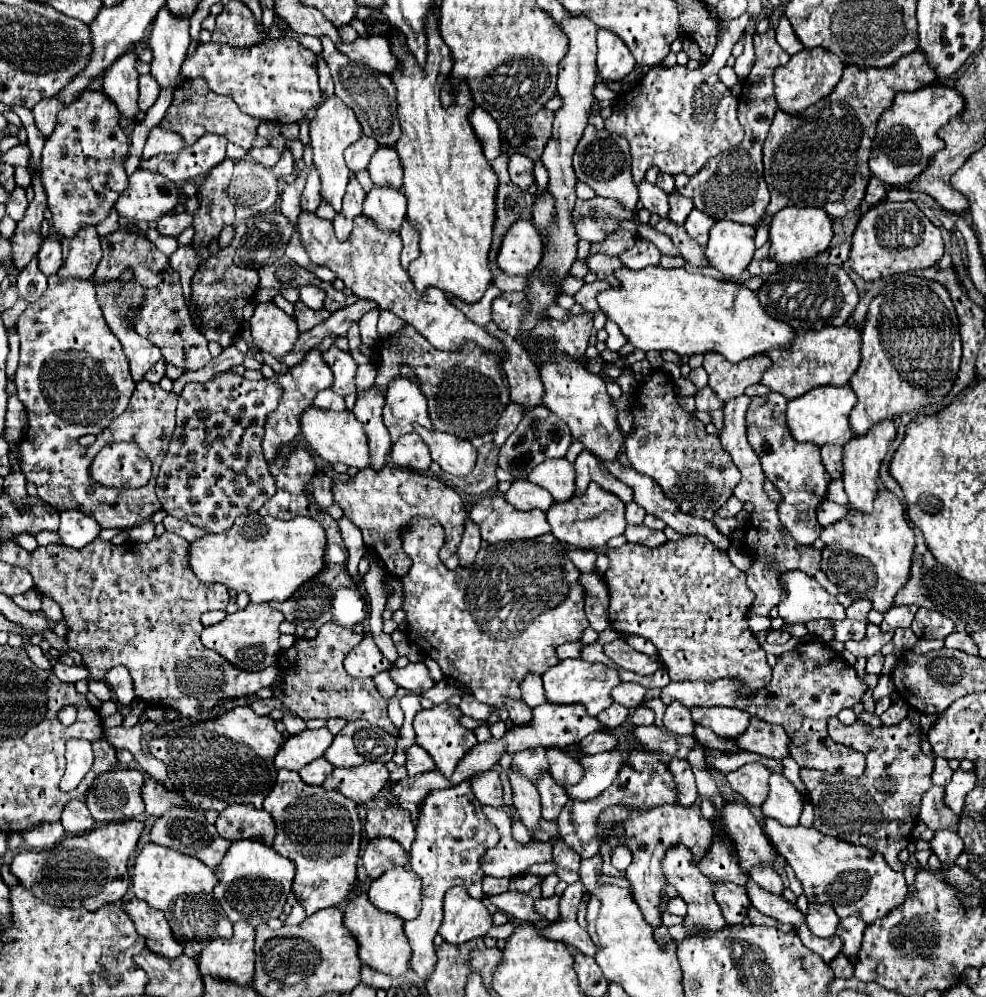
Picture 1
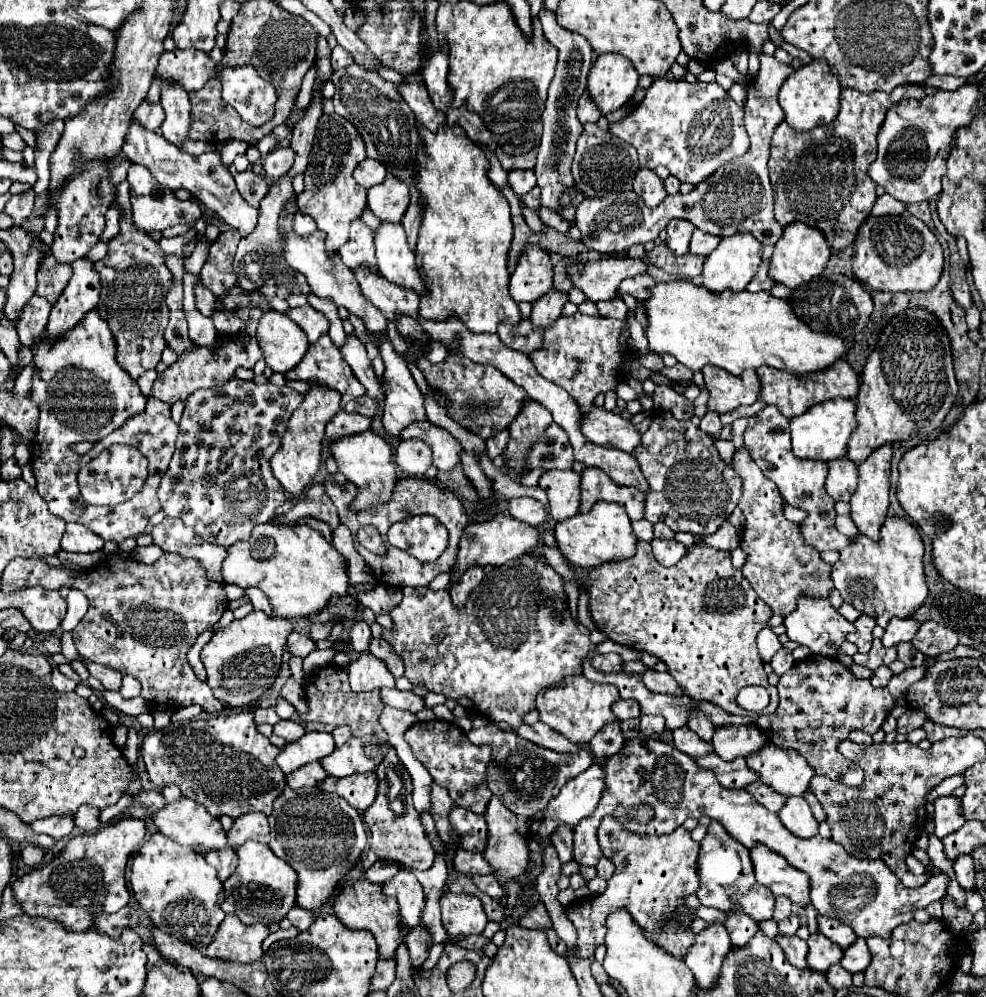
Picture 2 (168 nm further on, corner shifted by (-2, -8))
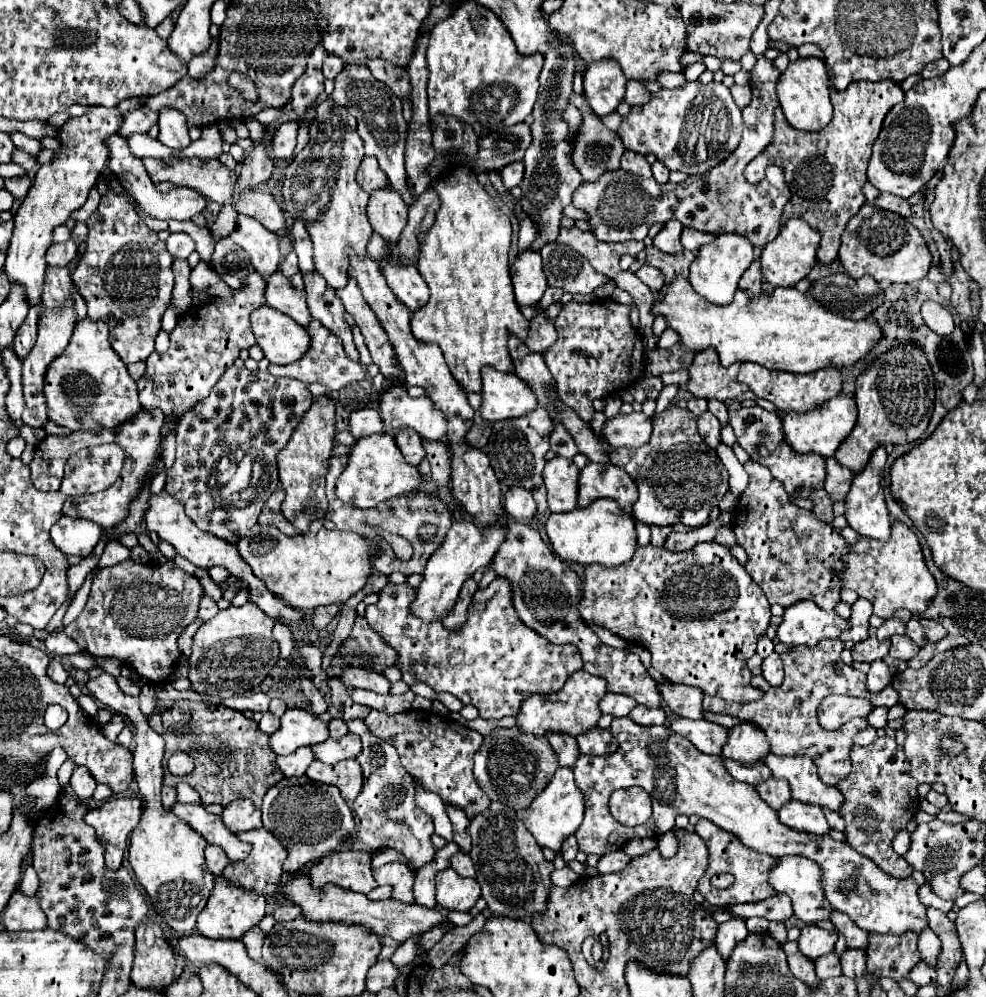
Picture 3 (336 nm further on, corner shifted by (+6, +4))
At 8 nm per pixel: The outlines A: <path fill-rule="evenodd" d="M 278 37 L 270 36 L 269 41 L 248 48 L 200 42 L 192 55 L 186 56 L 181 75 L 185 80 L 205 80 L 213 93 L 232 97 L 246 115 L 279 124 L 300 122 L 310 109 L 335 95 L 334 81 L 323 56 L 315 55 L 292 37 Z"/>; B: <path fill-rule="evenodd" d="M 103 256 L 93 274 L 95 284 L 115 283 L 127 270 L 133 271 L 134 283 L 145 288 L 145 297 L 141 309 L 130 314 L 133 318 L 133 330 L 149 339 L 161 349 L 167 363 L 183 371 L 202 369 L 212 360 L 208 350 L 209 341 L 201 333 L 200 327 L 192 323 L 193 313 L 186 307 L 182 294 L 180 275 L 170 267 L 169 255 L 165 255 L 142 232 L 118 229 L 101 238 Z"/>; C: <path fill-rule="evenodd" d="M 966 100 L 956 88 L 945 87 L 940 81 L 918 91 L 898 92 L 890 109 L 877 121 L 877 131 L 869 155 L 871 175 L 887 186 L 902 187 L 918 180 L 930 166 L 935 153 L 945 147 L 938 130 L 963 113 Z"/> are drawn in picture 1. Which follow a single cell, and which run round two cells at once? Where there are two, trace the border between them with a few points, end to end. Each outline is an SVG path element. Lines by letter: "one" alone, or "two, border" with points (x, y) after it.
A: two, border (316, 55), (317, 85), (323, 100)
B: one
C: one

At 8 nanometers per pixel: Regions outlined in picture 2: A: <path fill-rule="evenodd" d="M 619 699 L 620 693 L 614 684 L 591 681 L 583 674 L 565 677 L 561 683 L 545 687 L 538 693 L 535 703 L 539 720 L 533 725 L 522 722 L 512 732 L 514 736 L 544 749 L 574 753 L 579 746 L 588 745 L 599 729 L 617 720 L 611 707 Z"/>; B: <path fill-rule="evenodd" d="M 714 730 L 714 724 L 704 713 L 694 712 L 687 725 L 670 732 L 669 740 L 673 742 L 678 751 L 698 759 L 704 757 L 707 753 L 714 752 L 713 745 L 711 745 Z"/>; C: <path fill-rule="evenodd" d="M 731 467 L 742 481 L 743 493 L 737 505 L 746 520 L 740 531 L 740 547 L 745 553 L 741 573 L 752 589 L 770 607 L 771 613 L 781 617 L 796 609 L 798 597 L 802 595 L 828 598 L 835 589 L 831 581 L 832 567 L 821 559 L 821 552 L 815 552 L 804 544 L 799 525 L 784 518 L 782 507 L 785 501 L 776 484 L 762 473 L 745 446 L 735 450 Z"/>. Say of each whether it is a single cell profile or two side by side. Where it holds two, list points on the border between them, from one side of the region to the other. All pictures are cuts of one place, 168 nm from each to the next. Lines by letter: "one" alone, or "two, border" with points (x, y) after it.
A: two, border (539, 720), (542, 720), (551, 728), (579, 745)
B: two, border (686, 726), (702, 740), (710, 743)
C: one

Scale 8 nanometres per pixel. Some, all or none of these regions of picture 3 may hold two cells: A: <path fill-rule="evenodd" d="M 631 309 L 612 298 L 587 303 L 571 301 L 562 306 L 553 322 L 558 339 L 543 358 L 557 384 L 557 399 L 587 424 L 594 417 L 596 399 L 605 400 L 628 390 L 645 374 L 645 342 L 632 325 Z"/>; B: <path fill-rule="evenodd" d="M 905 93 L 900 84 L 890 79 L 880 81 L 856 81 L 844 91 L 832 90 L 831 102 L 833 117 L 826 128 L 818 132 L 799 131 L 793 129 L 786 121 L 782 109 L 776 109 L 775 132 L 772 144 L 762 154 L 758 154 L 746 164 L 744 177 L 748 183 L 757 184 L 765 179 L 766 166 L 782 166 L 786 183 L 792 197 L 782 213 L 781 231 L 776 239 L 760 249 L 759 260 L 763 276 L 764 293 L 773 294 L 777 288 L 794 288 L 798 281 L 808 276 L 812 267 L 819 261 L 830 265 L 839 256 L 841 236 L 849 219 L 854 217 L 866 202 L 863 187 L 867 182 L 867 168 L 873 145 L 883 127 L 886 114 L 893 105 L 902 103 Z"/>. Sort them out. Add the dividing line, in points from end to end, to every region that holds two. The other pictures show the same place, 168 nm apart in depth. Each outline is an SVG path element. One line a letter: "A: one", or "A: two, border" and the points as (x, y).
A: one
B: two, border (781, 226), (795, 217), (802, 218), (810, 223), (820, 236), (816, 249), (817, 260)

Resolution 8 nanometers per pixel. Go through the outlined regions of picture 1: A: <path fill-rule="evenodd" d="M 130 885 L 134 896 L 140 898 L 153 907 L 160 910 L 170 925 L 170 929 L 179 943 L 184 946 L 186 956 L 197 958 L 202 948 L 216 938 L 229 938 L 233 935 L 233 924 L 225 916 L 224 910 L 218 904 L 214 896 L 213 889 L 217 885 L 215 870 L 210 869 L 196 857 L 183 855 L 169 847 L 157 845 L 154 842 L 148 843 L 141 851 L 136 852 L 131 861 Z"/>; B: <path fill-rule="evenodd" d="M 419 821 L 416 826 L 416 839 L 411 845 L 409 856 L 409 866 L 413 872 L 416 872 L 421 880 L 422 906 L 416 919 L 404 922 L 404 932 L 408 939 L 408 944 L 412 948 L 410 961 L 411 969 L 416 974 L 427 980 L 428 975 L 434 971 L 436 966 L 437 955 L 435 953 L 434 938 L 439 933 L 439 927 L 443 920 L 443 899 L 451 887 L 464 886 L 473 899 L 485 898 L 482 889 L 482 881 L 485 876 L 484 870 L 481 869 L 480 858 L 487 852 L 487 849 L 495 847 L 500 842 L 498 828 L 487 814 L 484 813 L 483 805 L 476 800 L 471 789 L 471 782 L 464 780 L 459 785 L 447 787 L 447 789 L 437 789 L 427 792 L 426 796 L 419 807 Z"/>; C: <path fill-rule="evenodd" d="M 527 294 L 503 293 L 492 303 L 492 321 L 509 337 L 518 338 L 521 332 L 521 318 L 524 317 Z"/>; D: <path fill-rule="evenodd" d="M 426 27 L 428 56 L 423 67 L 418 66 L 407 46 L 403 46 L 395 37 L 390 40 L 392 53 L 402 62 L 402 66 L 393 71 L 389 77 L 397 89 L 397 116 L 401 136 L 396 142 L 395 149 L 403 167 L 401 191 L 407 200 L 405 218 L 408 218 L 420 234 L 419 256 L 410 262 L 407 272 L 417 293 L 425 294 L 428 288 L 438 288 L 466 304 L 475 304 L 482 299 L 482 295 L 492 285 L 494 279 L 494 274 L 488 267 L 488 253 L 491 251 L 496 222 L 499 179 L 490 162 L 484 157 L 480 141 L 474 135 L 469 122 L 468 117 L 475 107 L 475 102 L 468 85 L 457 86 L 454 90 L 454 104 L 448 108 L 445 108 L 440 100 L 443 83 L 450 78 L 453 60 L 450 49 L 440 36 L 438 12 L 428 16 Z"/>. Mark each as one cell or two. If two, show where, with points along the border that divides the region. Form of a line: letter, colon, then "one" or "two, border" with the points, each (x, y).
A: one
B: one
C: one
D: one

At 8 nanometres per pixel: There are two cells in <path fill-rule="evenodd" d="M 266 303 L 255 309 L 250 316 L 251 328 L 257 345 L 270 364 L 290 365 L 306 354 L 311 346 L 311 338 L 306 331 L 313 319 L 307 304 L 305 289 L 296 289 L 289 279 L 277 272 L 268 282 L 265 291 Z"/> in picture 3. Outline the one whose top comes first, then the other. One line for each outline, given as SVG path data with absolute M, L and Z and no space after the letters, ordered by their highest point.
M277 272L269 280L265 297L265 305L278 309L278 312L291 317L298 325L302 325L304 328L313 319L307 304L307 293L305 293L305 289L294 288L289 279L283 277L282 272Z
M261 305L250 316L257 345L270 364L290 365L306 354L311 338L302 325L269 305Z

